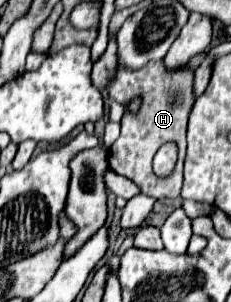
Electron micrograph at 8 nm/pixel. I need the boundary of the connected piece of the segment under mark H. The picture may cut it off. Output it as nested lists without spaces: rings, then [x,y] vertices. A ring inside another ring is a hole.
[[[149,62],[147,66],[139,70],[127,70],[125,66],[117,66],[117,72],[113,80],[109,82],[109,98],[127,106],[131,98],[139,98],[141,106],[137,112],[125,112],[121,118],[121,136],[113,142],[109,148],[109,170],[129,178],[135,182],[143,194],[153,196],[153,198],[177,198],[181,192],[183,184],[183,158],[185,158],[185,134],[187,134],[187,118],[189,112],[195,104],[195,94],[193,94],[193,70],[187,70],[187,66],[179,66],[177,70],[167,70],[165,62]],[[175,142],[177,144],[177,164],[175,170],[165,176],[157,178],[153,174],[151,162],[155,152],[167,144]]]

